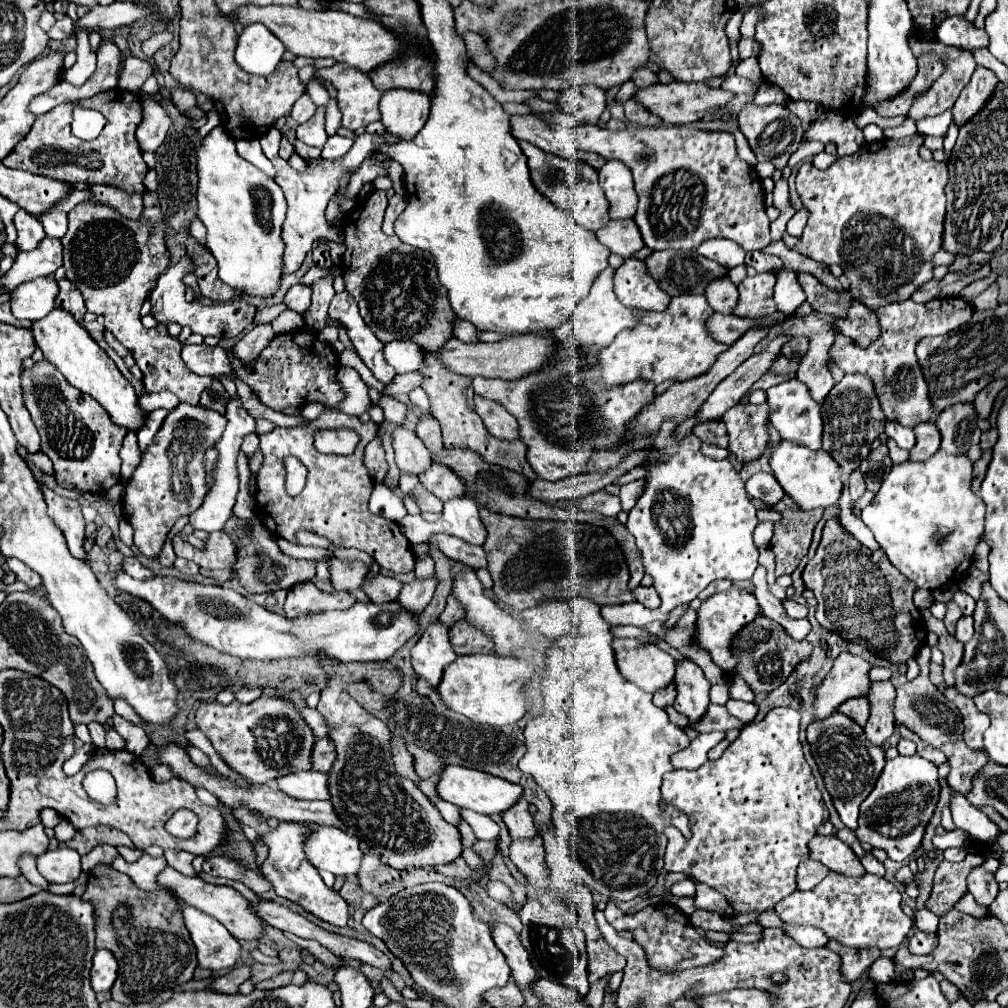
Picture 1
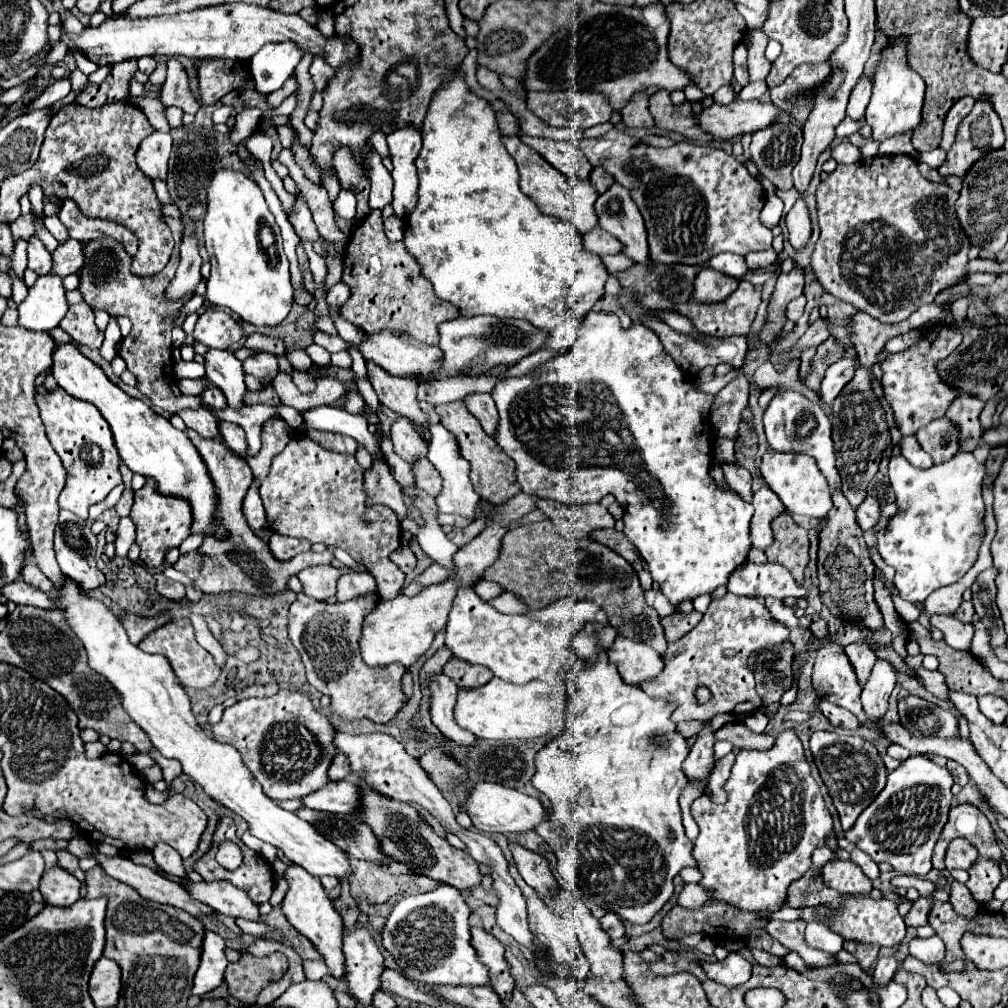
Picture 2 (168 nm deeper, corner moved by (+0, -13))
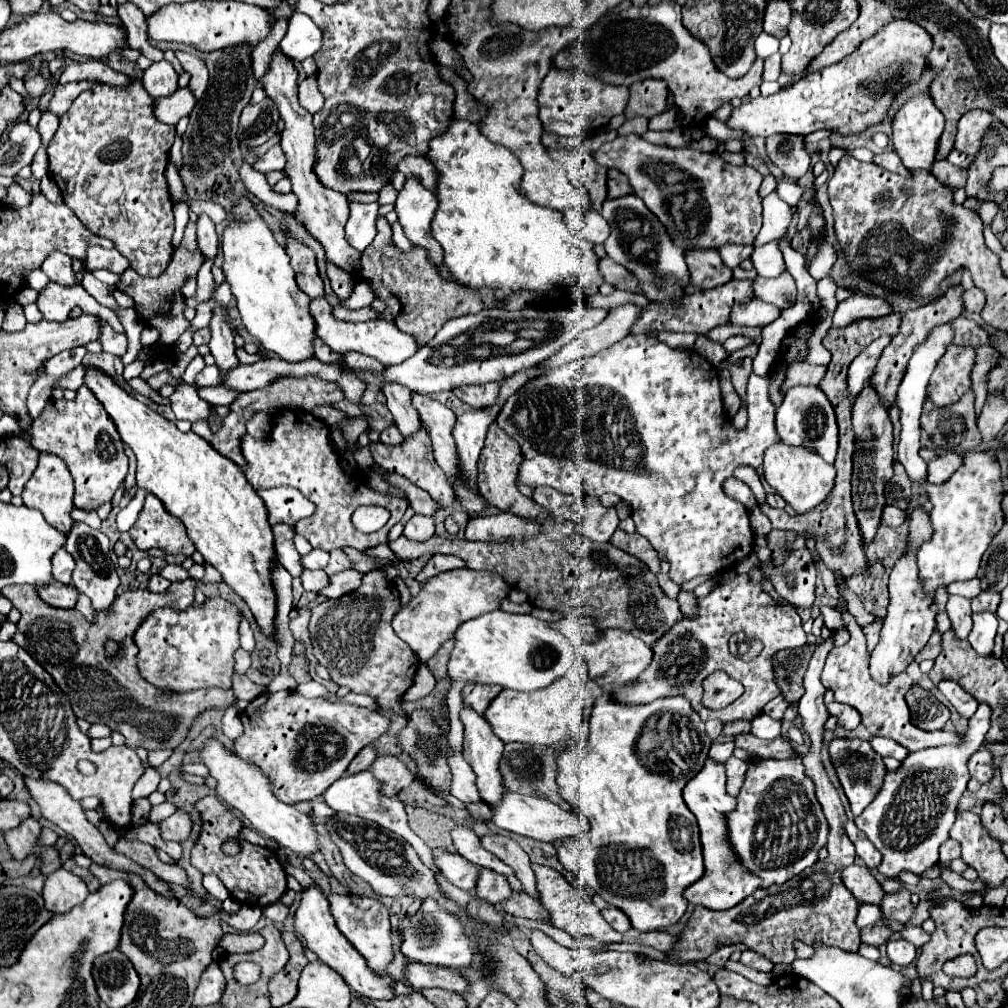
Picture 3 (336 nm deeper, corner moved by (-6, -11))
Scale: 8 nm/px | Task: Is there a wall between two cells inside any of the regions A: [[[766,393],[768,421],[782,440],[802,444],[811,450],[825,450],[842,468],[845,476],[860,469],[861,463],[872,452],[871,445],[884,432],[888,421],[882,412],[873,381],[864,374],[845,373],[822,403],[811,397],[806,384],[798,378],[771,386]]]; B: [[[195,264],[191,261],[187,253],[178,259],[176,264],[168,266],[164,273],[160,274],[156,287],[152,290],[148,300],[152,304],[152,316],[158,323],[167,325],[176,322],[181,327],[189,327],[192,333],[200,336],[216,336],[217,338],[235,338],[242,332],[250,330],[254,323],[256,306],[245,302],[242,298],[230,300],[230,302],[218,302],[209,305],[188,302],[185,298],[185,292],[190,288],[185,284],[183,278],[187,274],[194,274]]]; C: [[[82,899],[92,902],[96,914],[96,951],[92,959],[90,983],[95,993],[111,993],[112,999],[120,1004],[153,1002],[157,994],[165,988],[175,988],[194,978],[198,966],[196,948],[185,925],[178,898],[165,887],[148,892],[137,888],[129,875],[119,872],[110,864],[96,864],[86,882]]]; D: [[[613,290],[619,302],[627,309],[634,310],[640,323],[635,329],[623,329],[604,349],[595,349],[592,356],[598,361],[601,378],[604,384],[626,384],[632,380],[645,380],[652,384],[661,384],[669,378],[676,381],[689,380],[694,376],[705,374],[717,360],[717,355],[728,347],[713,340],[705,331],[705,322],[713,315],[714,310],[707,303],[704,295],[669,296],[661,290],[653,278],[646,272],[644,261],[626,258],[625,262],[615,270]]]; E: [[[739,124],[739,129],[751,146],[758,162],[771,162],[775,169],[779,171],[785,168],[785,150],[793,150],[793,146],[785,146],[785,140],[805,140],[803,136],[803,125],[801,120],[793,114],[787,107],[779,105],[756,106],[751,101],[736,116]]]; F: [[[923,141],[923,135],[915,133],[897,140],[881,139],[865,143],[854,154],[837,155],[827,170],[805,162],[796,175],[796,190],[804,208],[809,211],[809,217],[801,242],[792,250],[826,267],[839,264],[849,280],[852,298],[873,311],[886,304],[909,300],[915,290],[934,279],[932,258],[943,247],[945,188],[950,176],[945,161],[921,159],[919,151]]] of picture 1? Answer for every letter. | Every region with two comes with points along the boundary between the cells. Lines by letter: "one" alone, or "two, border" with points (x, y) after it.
A: two, border (821, 403), (820, 416), (823, 423), (821, 435), (822, 448)
B: one
C: two, border (96, 949), (108, 949), (115, 956), (117, 977), (110, 990)
D: two, border (672, 297), (663, 311), (634, 311)
E: one
F: one

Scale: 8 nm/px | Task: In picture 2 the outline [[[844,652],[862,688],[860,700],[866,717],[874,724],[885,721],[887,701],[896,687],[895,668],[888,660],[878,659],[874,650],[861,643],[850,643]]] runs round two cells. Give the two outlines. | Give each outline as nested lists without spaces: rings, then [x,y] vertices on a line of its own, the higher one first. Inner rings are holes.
[[[850,643],[850,645],[844,647],[844,652],[849,663],[853,666],[857,683],[863,688],[870,677],[875,662],[878,660],[877,655],[875,655],[874,650],[861,643]]]
[[[878,659],[862,688],[860,700],[866,717],[876,724],[887,719],[889,695],[896,687],[895,668],[888,660]]]

